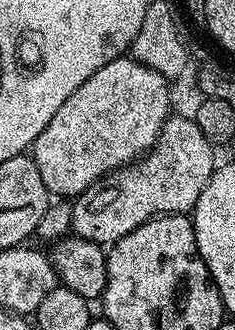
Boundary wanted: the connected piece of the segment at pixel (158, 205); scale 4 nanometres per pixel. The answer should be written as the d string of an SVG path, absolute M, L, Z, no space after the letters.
M169 116L152 148L139 161L107 174L91 189L71 202L73 221L71 232L84 240L111 247L118 239L130 235L142 223L169 213L191 214L198 203L198 195L206 187L218 160L214 146L198 131L198 123L191 116Z

